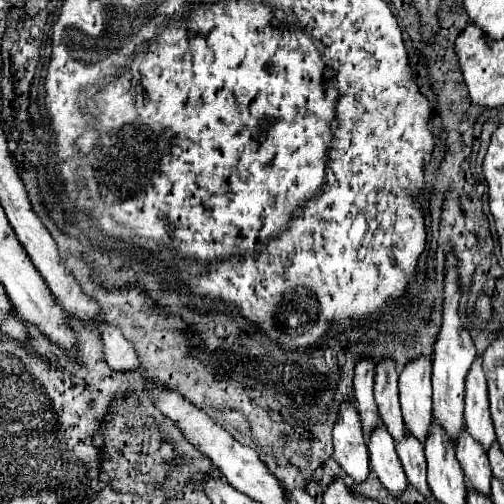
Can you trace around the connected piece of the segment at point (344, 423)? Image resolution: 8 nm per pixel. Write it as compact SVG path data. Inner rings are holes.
M344 401L340 405L338 419L334 423L334 457L342 465L342 469L354 479L364 481L370 471L366 439L362 433L360 415L356 411L354 401Z

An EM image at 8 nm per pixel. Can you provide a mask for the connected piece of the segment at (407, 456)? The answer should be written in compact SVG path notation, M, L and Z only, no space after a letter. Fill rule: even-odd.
M406 433L406 441L396 443L398 459L402 461L404 473L422 495L430 495L430 487L426 483L426 457L424 457L424 445L418 443L410 433Z

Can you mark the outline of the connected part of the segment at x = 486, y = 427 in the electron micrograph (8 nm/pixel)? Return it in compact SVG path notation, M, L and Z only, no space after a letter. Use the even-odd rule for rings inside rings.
M476 357L466 375L466 395L464 395L464 419L470 435L482 443L484 449L496 441L492 417L488 411L488 389L482 371L482 357Z

